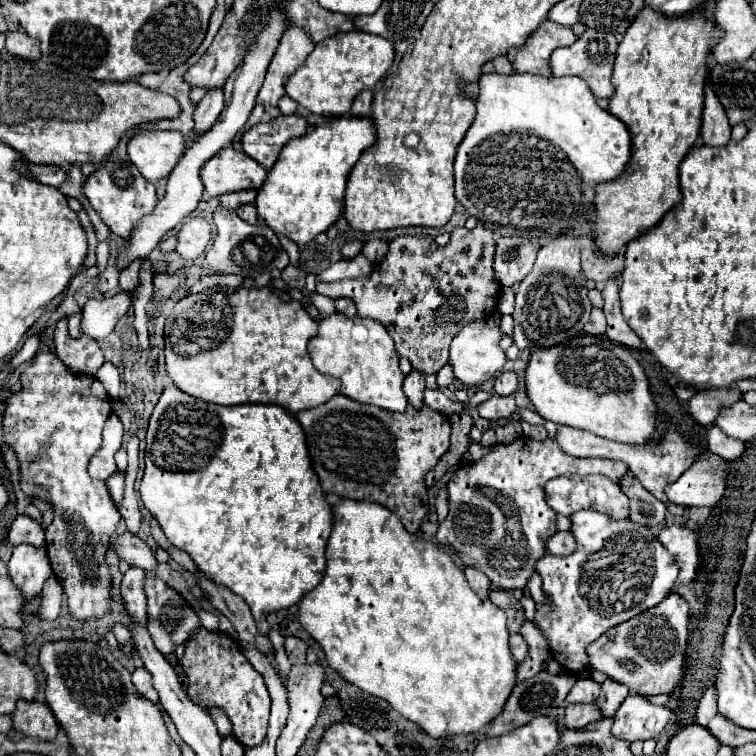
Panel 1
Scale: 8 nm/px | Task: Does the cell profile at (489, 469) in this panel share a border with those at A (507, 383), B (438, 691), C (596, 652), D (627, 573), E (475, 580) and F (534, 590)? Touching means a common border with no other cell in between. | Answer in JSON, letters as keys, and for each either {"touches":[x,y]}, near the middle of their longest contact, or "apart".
{"A":"apart","B":{"touches":[445,548]},"C":"apart","D":{"touches":[538,561]},"E":{"touches":[479,570]},"F":{"touches":[529,579]}}

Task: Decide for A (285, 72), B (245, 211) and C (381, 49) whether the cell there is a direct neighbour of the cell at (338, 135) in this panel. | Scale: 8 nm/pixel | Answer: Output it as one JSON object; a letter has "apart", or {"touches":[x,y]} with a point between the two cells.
{"A":"apart","B":{"touches":[257,212]},"C":{"touches":[337,116]}}

